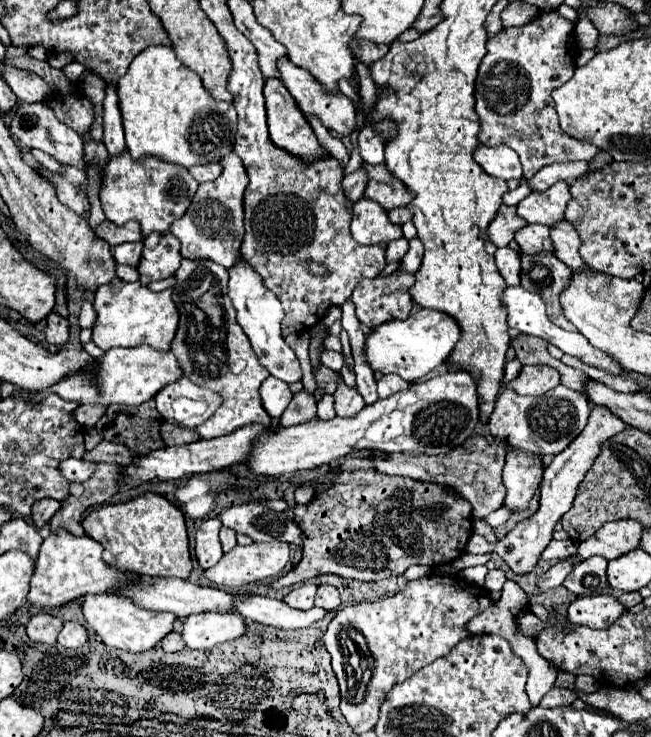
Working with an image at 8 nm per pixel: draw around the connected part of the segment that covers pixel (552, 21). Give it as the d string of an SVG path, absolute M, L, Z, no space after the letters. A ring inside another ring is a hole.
M541 12L525 26L503 28L487 42L487 54L481 60L475 80L475 112L481 120L477 138L489 146L507 144L513 148L521 158L523 178L531 178L551 162L589 160L597 154L597 146L561 132L551 98L551 92L573 76L575 54L573 24L557 12Z

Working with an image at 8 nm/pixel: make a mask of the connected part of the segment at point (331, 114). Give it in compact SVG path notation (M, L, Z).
M283 58L281 60L281 80L283 84L287 86L287 90L291 92L291 96L297 100L299 108L307 114L307 116L315 116L319 118L319 122L329 130L329 132L335 132L337 136L349 136L355 128L357 128L357 118L355 118L355 106L349 98L345 98L341 92L329 92L329 90L323 90L321 84L317 84L317 80L309 74L309 70L305 68L299 68L299 66L293 66L291 60Z

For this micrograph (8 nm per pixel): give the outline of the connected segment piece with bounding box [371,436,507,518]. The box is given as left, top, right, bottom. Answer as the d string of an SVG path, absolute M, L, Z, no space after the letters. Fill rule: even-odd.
M481 436L467 438L459 448L455 448L449 454L439 454L439 456L391 454L387 460L383 460L383 458L371 458L371 460L379 472L409 476L413 480L449 486L451 490L461 494L467 502L471 502L473 516L477 516L477 518L485 518L487 514L501 508L505 494L507 494L507 490L501 482L501 470L503 470L503 462L505 462L505 446L501 442L487 442Z

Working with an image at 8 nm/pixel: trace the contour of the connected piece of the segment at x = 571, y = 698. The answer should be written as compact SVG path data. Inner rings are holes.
M553 688L545 694L545 698L541 700L543 708L555 708L555 706L567 706L573 704L577 700L577 694L567 690L567 688Z

